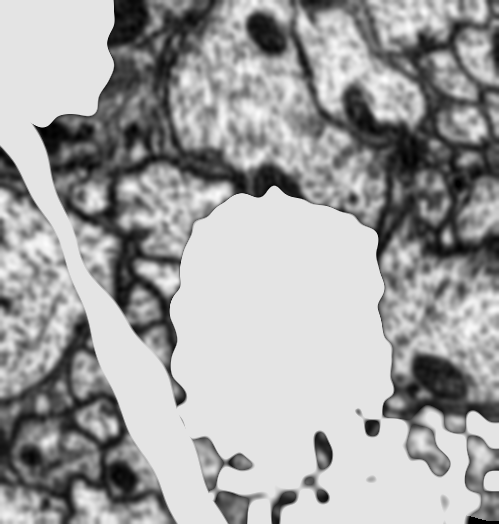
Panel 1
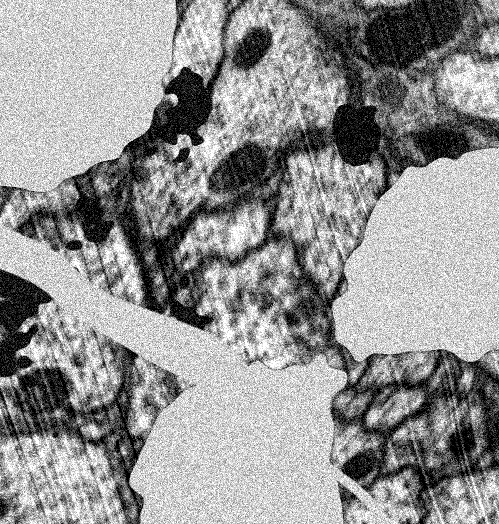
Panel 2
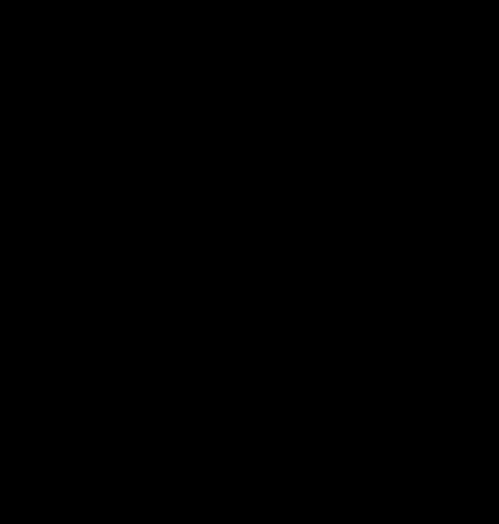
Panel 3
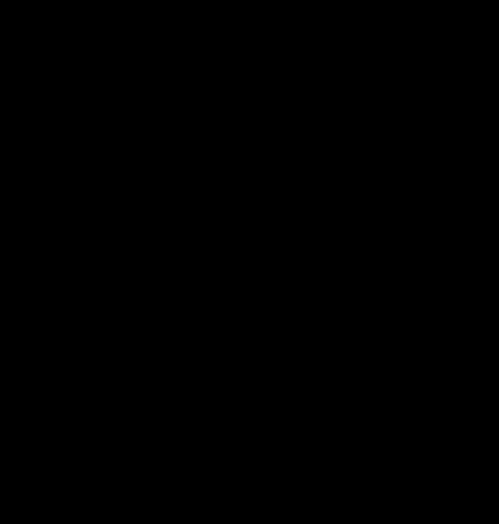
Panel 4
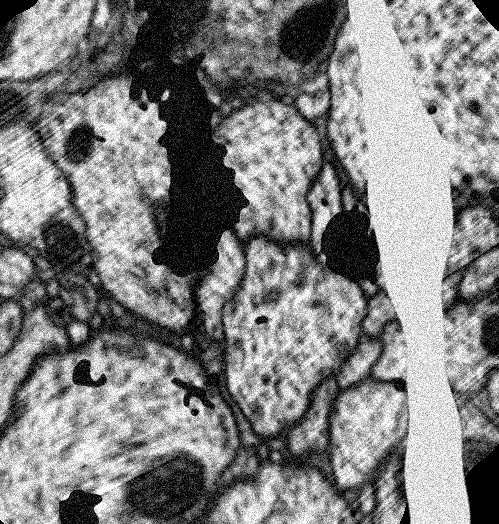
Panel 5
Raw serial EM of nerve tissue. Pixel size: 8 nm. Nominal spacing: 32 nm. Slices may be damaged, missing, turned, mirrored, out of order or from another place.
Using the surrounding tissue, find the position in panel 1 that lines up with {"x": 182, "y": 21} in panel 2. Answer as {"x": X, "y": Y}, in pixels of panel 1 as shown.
{"x": 356, "y": 28}

